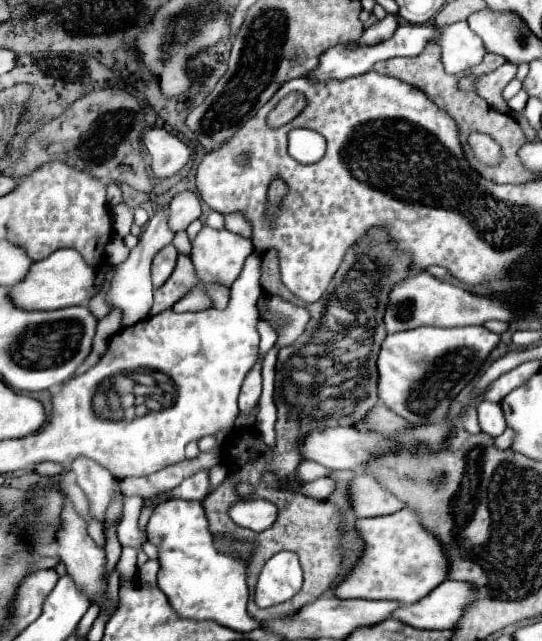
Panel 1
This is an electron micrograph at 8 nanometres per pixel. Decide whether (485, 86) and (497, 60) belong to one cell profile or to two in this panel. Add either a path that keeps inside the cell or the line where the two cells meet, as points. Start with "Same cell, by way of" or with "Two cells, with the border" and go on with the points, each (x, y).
Two cells, with the border (467, 74), (474, 77), (483, 76), (484, 74), (489, 74), (490, 72), (495, 71), (495, 69), (501, 67), (503, 63), (506, 63), (506, 61)

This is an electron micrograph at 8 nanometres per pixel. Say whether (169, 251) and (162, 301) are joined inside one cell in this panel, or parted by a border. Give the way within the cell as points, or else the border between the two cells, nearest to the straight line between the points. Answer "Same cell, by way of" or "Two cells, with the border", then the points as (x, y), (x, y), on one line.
Two cells, with the border (154, 290), (157, 290), (159, 287), (161, 287), (161, 285), (164, 285), (169, 280), (171, 273), (173, 273), (174, 268), (176, 267), (178, 254)

